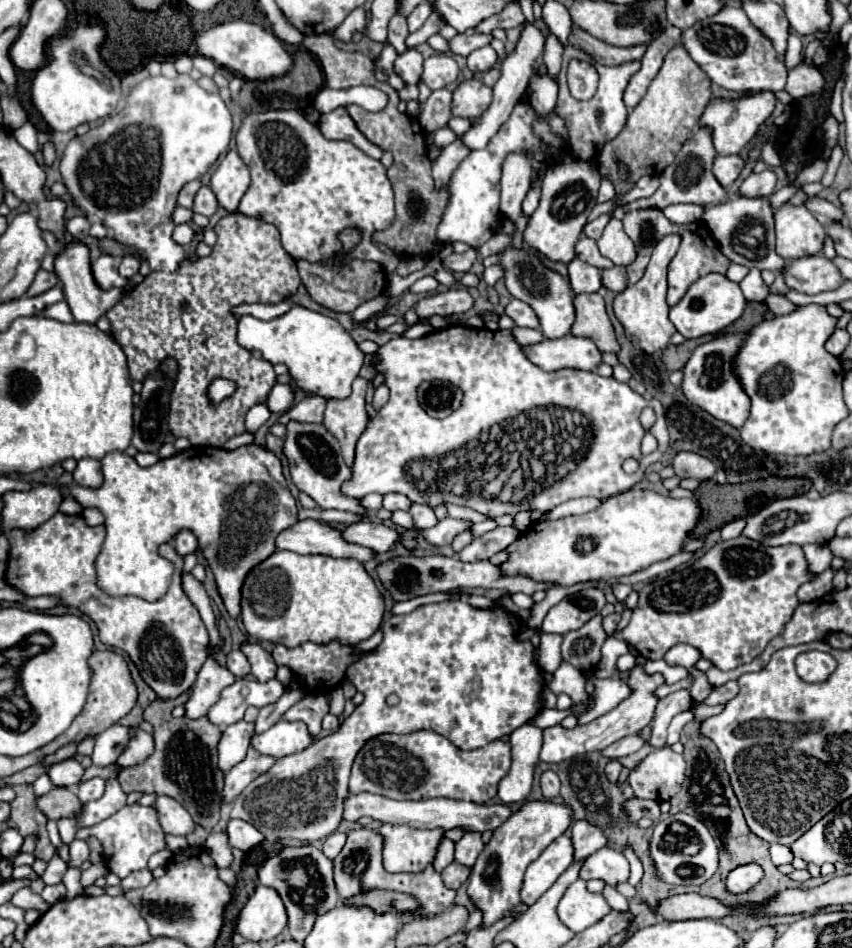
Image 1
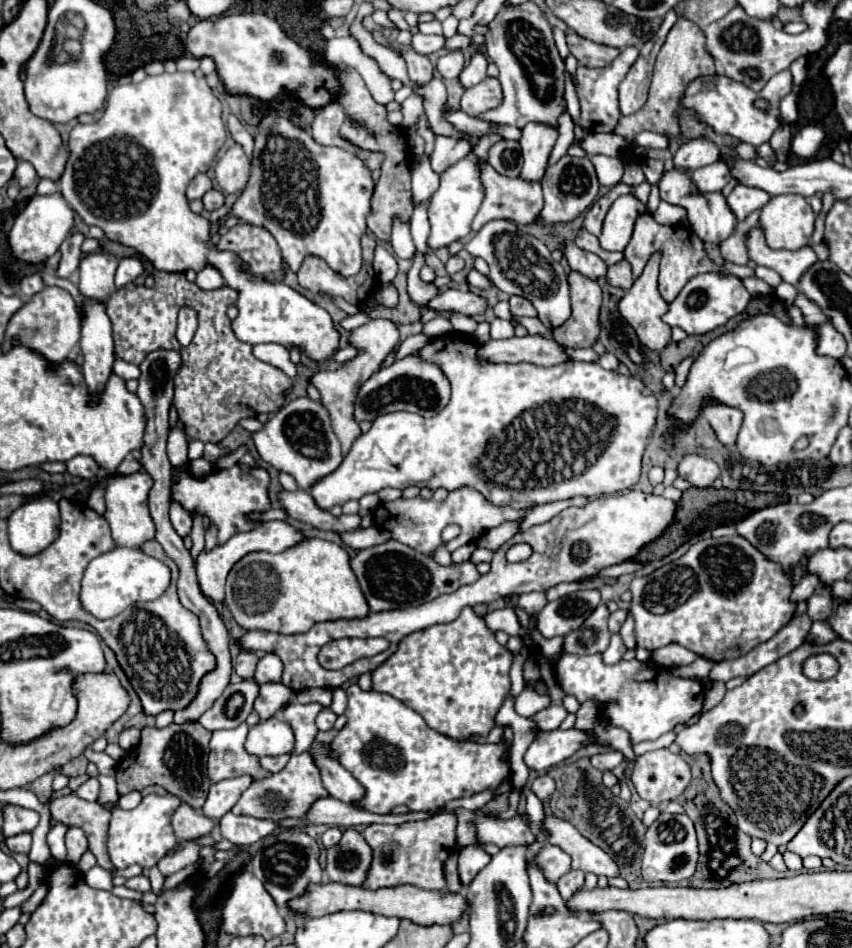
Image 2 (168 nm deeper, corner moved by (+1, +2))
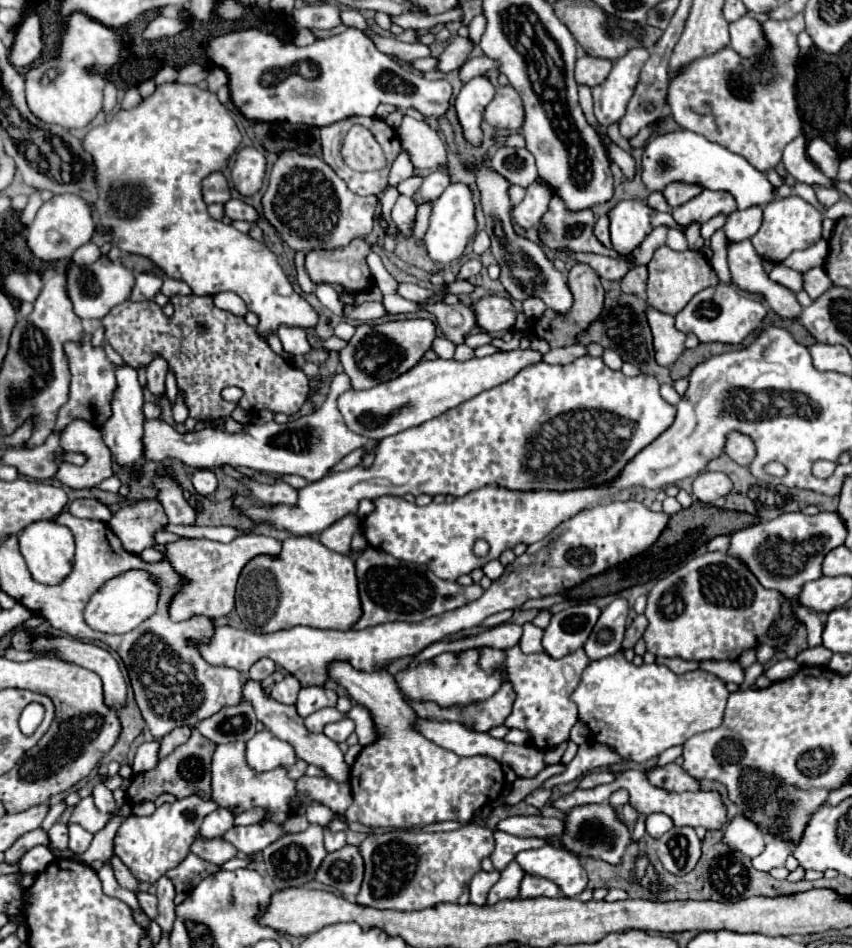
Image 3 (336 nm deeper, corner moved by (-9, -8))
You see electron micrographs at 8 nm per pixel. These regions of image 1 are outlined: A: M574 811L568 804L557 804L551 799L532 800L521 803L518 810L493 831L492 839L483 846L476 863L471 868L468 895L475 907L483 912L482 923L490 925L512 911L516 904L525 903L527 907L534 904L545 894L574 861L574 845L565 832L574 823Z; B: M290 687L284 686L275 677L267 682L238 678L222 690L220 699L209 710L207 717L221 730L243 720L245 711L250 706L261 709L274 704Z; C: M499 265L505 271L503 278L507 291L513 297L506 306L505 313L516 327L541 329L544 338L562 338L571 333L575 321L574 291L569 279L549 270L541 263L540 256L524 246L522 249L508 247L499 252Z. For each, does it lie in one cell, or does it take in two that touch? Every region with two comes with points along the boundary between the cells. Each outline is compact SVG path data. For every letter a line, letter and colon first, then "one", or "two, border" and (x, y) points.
A: two, border (564, 834), (562, 833), (556, 837), (526, 867), (519, 889), (521, 900)
B: one
C: two, border (512, 298), (521, 299), (533, 310), (541, 328)

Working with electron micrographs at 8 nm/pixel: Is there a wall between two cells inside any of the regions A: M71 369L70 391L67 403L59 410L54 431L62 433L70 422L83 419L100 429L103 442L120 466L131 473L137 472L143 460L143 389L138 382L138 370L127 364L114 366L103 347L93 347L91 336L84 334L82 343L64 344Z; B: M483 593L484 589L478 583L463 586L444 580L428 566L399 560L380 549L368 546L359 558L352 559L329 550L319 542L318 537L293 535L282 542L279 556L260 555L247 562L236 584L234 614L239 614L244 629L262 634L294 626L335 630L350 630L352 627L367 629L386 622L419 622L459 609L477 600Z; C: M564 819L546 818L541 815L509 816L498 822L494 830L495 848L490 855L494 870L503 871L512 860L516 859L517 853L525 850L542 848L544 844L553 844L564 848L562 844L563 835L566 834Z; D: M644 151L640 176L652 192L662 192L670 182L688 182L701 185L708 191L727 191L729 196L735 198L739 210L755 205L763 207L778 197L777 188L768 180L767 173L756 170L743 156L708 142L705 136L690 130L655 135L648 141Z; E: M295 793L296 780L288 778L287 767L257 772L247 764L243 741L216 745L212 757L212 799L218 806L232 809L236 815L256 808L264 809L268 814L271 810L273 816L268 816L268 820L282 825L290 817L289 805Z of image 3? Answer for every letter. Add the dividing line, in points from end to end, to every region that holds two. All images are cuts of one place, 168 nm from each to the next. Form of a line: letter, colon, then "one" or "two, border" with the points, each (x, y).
A: two, border (114, 366), (115, 387), (110, 395), (110, 415), (100, 428)
B: two, border (354, 559), (359, 606), (362, 613), (353, 626)
C: two, border (498, 830), (500, 829), (503, 832), (521, 837), (539, 837), (548, 842)
D: one
E: one

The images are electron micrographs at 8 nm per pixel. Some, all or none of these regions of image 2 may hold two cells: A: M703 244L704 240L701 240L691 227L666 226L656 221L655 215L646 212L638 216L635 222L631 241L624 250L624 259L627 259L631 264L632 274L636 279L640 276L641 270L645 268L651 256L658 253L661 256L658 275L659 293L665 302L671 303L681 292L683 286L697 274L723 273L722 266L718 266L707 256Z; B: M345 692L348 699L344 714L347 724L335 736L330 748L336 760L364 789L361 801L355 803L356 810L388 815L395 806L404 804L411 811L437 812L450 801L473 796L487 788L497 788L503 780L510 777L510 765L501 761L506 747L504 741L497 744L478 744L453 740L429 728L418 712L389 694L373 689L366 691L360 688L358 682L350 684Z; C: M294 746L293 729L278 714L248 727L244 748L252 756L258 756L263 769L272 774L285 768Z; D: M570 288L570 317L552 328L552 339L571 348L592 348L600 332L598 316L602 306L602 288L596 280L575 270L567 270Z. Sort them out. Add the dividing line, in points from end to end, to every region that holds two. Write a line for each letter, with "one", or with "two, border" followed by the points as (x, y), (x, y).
A: one
B: one
C: two, border (290, 754), (266, 755), (260, 759)
D: one

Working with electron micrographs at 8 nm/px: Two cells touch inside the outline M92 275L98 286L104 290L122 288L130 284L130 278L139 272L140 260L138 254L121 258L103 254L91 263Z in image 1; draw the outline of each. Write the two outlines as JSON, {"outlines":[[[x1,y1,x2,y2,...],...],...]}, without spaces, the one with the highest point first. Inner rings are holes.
{"outlines":[[[103,253,97,260,91,263,92,275,94,275,94,280,98,283,98,286,104,290,111,288,122,288,126,290,126,287,130,284,130,280,120,274,119,263,121,263,119,257]],[[138,254,123,256,120,259,121,263,119,263,119,271,122,276,130,279,134,274,139,272,140,260]]]}

